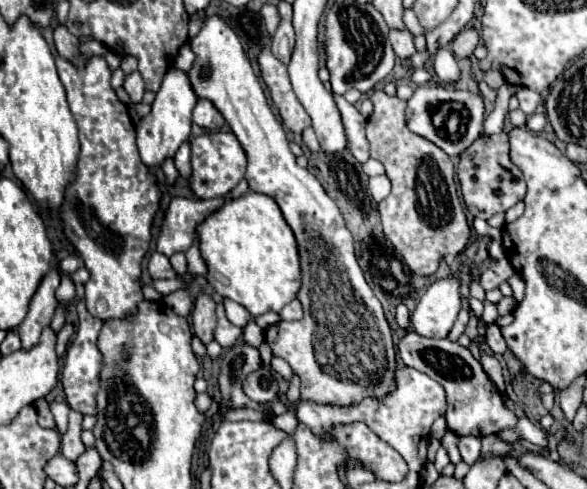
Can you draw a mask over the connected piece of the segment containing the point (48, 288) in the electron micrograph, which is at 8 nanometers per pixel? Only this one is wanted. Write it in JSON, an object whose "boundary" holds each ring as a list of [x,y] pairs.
{"boundary":[[[51,269],[45,275],[45,279],[41,281],[37,293],[33,295],[25,321],[17,329],[23,351],[29,351],[35,343],[39,343],[39,335],[41,335],[43,327],[51,325],[53,313],[57,309],[57,299],[55,299],[57,287],[59,287],[59,273],[55,269]]]}

